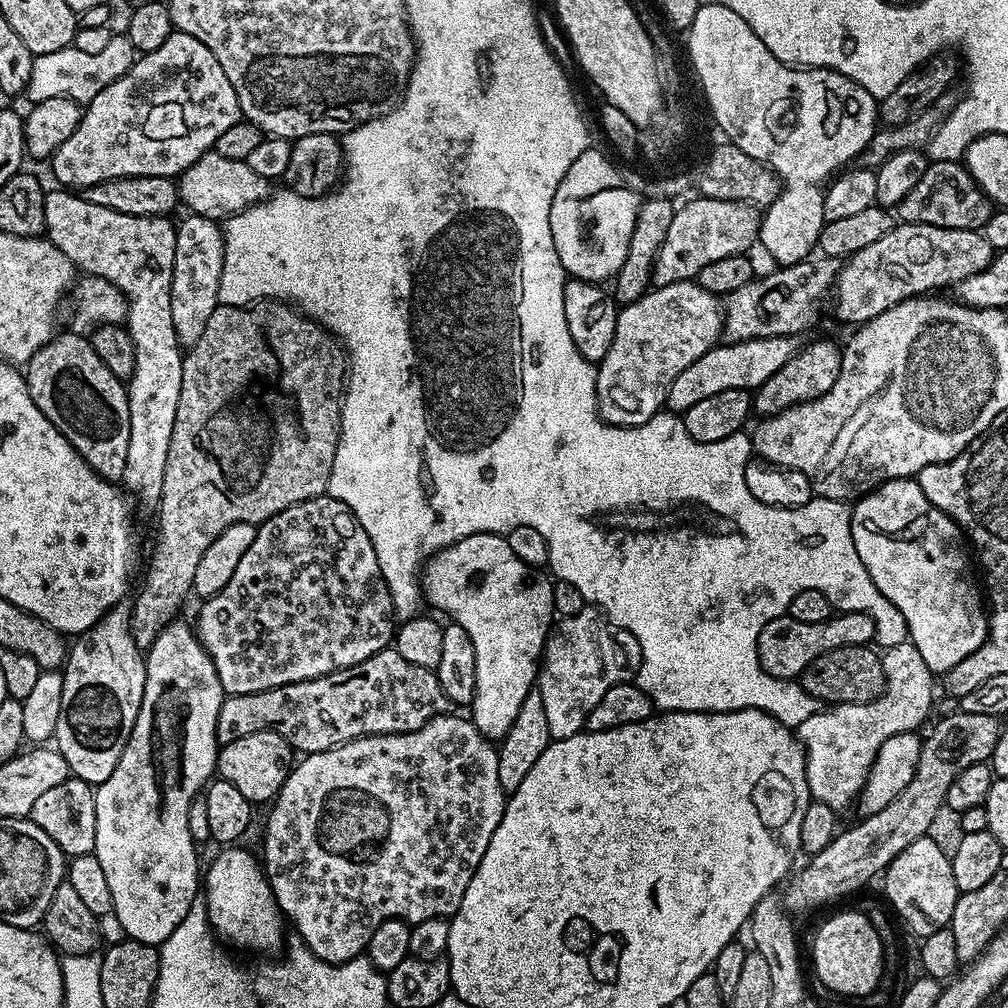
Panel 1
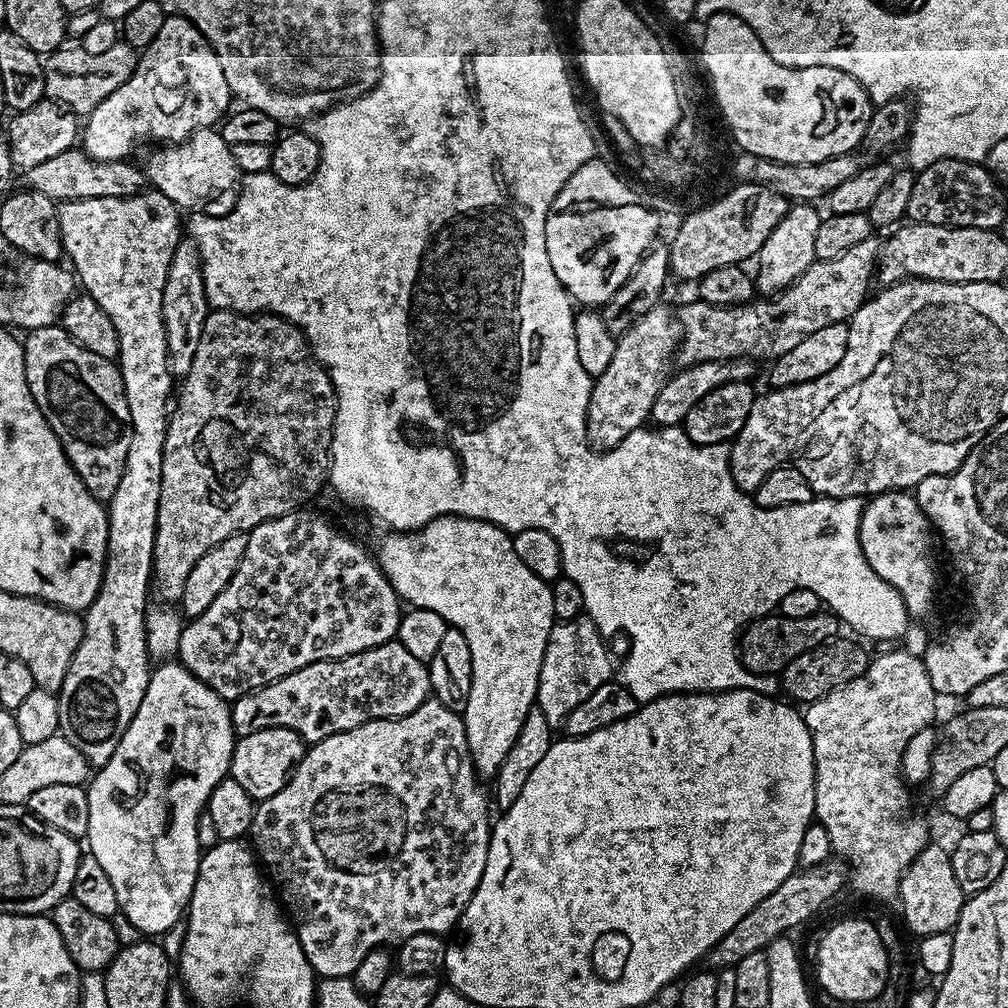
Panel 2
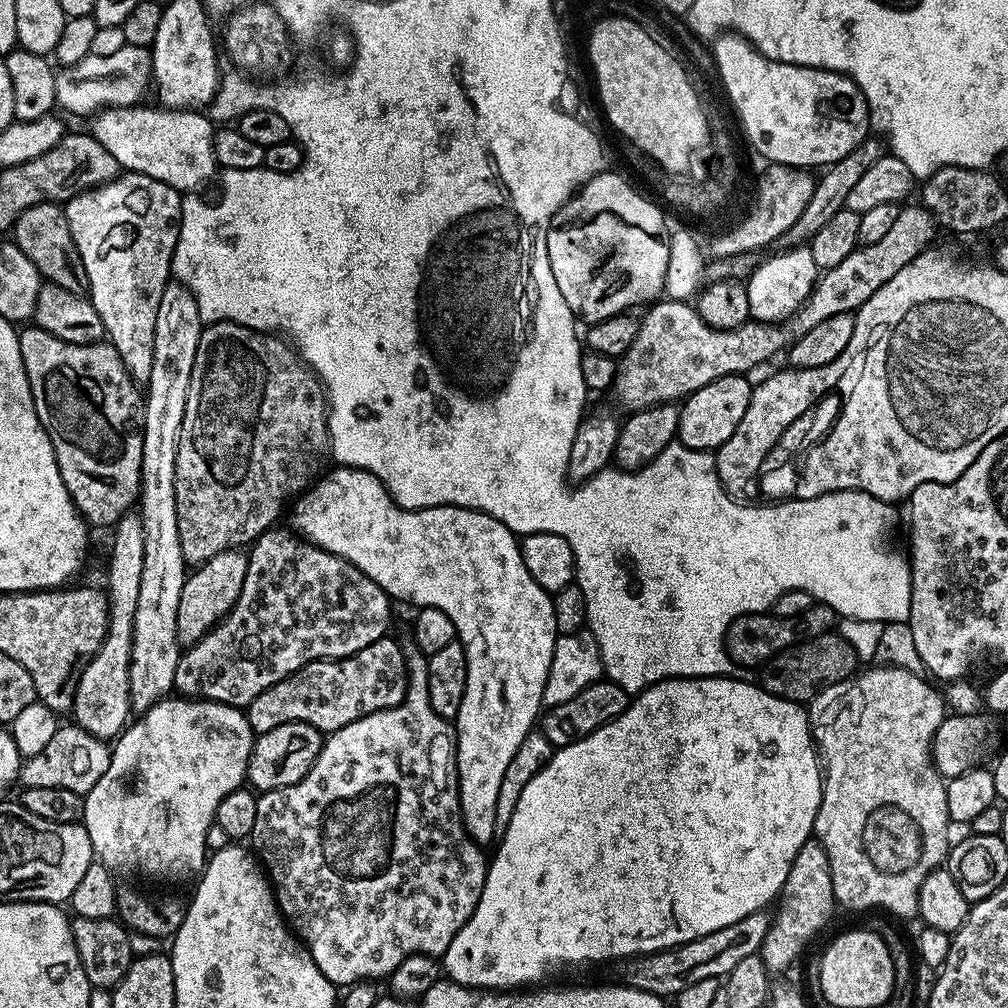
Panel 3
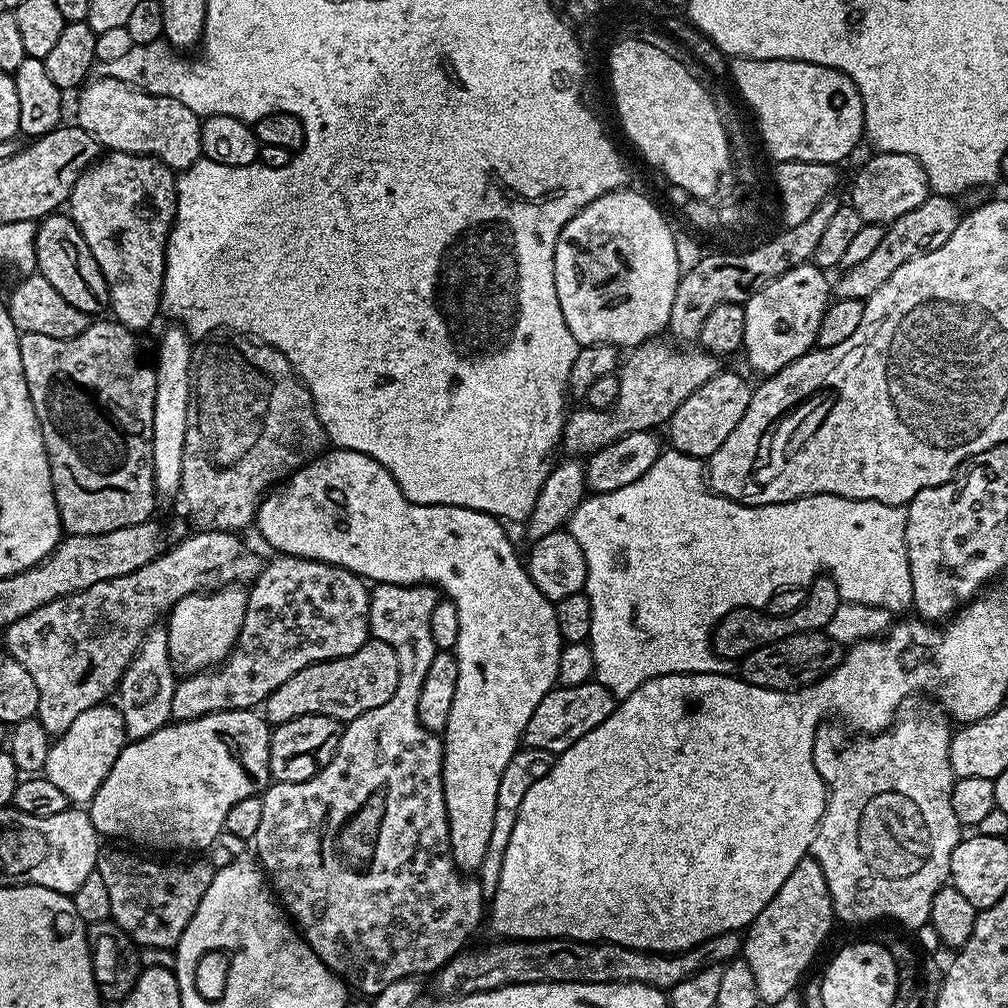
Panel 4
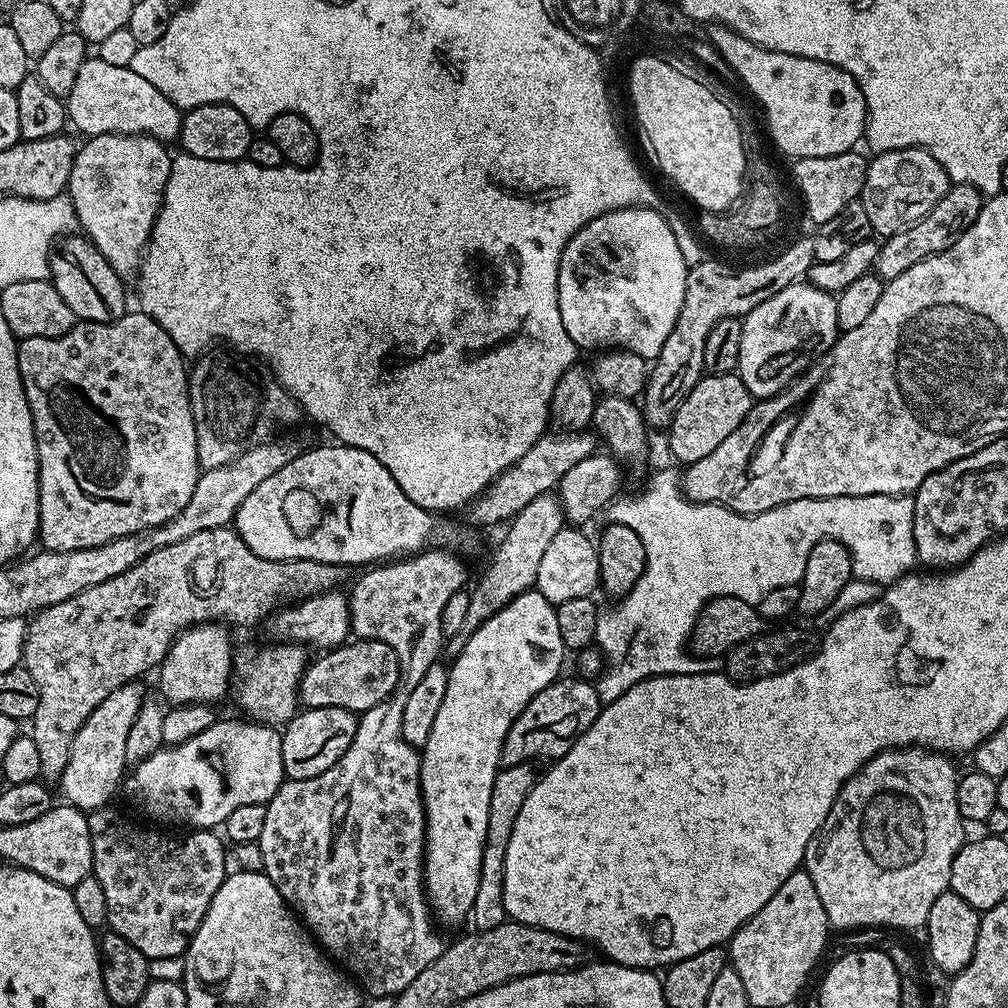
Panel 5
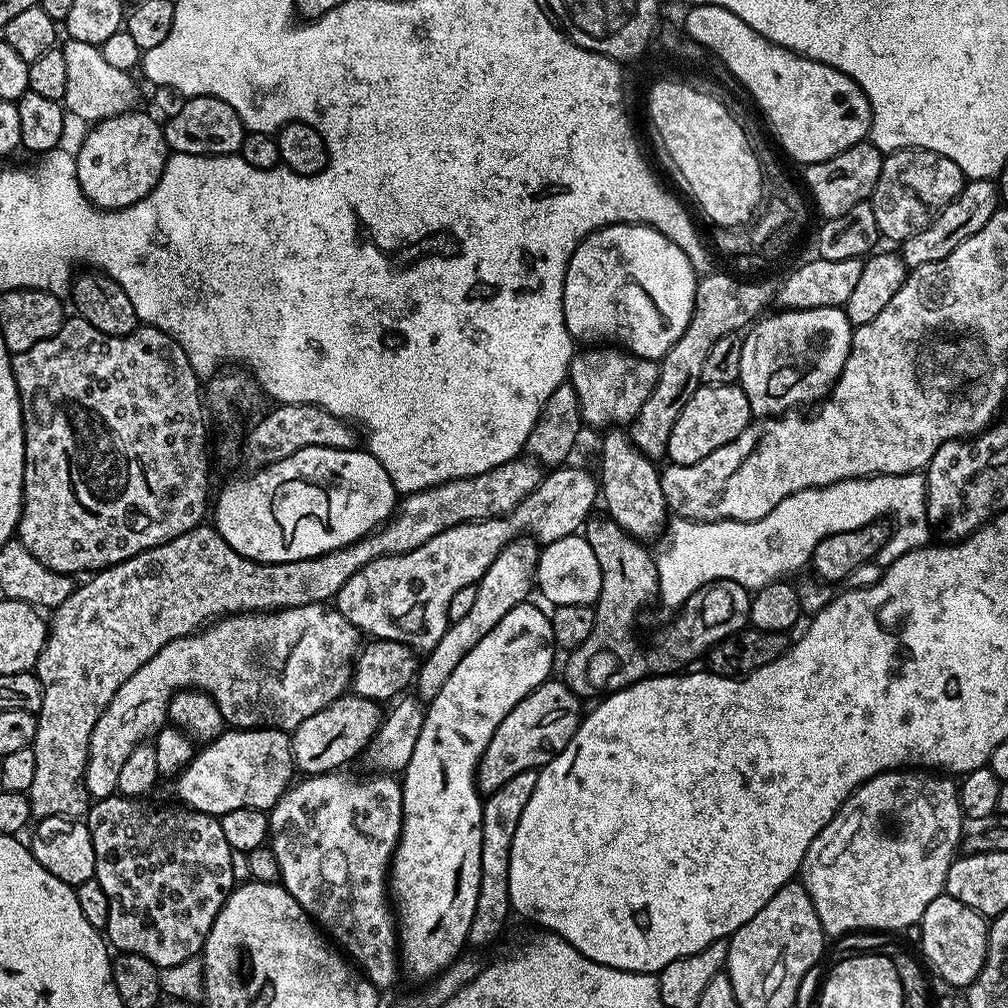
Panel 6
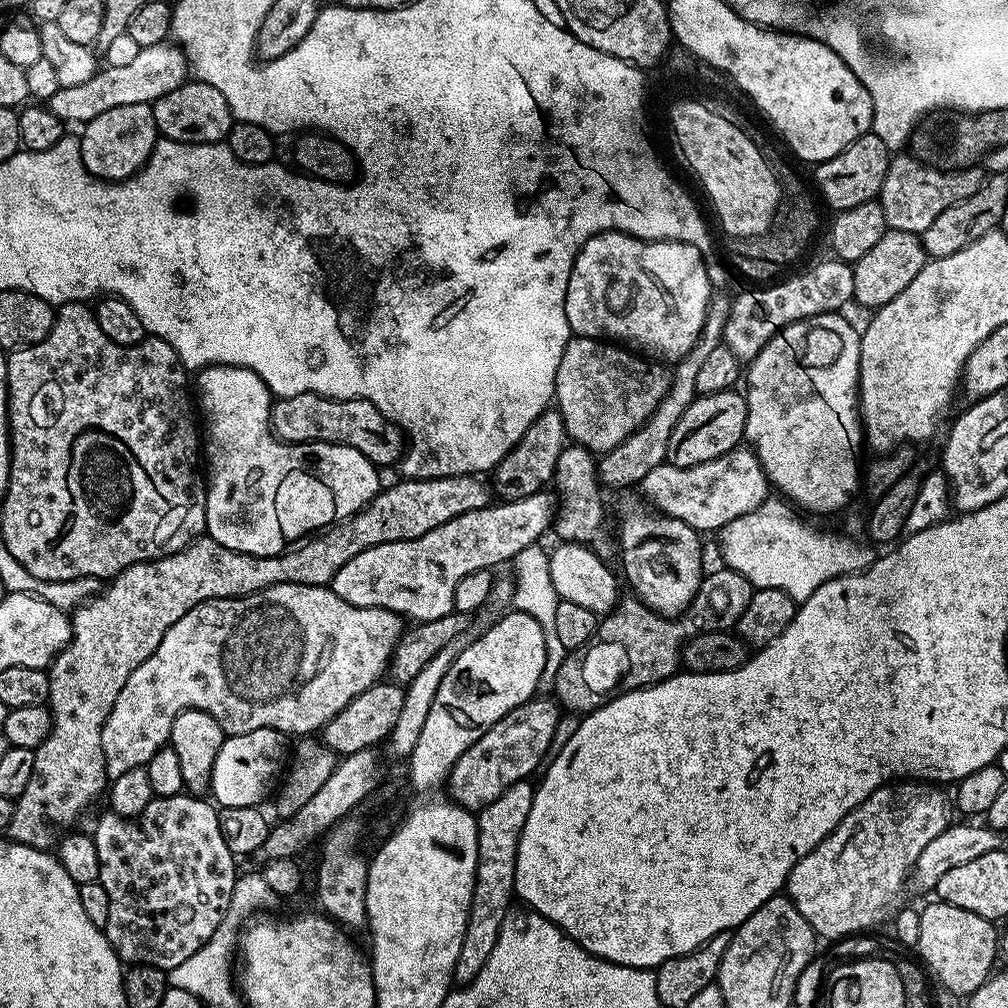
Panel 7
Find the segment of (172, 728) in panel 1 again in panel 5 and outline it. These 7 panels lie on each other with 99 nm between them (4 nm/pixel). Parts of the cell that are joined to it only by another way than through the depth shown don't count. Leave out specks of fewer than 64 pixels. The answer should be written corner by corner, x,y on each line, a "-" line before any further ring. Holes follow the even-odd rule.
217,719
202,734
151,752
127,773
129,794
154,819
184,824
180,826
192,830
212,830
223,825
230,810
238,810
238,806
267,805
286,779
282,735
267,724
239,719

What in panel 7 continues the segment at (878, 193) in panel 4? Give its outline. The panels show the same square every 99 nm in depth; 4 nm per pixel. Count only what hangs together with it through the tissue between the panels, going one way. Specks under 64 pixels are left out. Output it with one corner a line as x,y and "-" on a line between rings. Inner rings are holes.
904,154
891,157
878,195
882,214
886,214
886,222
894,230
923,234
926,226
930,226
930,222
934,222
934,218
938,218
942,210
950,210
950,206
966,202
970,194
978,194
986,179
986,172
980,166
959,170
945,170
939,166
927,168
922,161
915,160
912,156
900,155

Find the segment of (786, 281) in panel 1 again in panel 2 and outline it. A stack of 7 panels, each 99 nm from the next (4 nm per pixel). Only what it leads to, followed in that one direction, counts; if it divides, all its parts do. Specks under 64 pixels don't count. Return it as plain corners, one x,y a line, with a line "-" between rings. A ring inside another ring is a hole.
873,238
846,250
842,258
817,260
799,276
795,284
774,297
758,298
734,307
716,307
701,300
686,303
676,312
682,333
677,347
677,365
689,368
697,364
728,363
740,359
773,360
794,350
799,342
815,331
850,321
864,301
869,299
868,287
872,280
874,284
878,272
881,247
881,241

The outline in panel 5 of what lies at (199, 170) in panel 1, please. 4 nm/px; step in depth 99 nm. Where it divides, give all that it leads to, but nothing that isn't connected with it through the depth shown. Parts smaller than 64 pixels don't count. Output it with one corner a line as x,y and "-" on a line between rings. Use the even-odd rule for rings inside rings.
98,58
82,62
74,90
66,98
66,116
85,137
98,134
150,135
158,141
175,141
180,134
181,109
162,90
154,90
131,66
110,66

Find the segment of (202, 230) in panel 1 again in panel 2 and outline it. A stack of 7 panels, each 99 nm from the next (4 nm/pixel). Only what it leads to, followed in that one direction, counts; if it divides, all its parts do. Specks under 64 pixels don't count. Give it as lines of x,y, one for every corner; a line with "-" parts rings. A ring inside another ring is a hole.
181,239
179,246
174,250
174,258
166,274
166,286
162,290
166,350
173,377
182,378
190,370
190,362
194,362
194,354
198,350
198,338
202,338
202,326
206,322
209,311
210,305
206,298
206,286
200,265
200,252
191,239

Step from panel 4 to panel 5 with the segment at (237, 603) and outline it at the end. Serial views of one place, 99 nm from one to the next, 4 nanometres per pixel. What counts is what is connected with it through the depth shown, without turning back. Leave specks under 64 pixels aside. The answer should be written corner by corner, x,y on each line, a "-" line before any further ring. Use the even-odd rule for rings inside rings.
223,623
193,624
185,628
164,660
158,666
160,672
160,692
169,701
169,705
177,704
211,704
219,705
224,695
229,695
230,681
234,676
234,655
232,656
232,640
228,637
229,629

